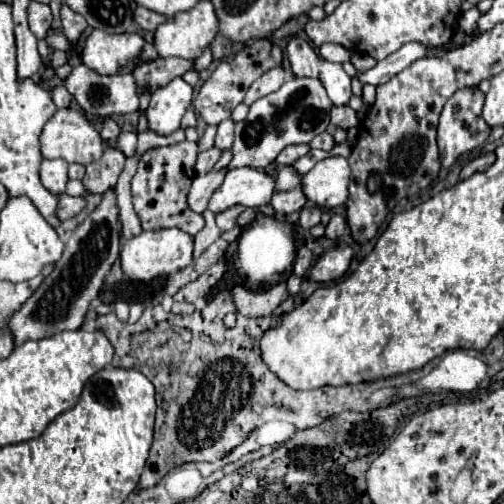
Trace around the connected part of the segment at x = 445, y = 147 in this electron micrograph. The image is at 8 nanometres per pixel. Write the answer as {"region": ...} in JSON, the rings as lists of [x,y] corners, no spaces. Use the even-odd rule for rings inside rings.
{"region":[[[477,87],[459,89],[447,99],[447,103],[441,111],[441,117],[439,117],[439,127],[437,127],[437,145],[439,145],[441,167],[451,167],[461,153],[475,149],[489,137],[491,129],[487,127],[487,123],[481,117],[483,101],[485,101],[485,95]]]}

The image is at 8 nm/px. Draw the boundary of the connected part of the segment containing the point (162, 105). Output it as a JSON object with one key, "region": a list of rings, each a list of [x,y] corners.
{"region":[[[181,77],[173,79],[163,89],[157,89],[151,95],[151,103],[147,107],[149,129],[157,135],[171,135],[179,129],[181,117],[193,99],[193,87],[187,85]]]}

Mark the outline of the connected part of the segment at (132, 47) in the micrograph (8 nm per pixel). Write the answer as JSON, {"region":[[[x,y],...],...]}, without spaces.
{"region":[[[93,31],[83,49],[83,63],[101,75],[115,75],[127,61],[135,61],[145,41],[137,33],[111,35]]]}

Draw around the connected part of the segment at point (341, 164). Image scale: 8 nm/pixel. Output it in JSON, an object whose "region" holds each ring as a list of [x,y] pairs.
{"region":[[[327,157],[319,161],[307,175],[301,177],[301,189],[307,201],[317,207],[339,207],[349,195],[351,171],[345,157]]]}

